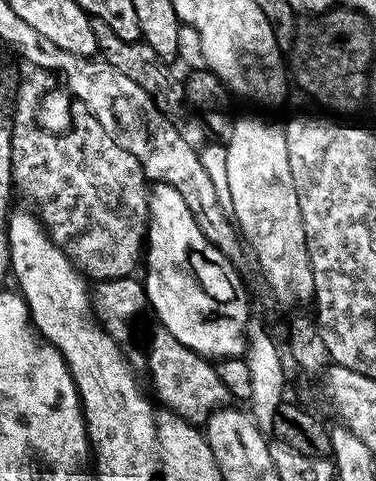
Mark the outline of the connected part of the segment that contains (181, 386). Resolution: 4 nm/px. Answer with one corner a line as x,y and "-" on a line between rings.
156,329
148,339
148,379
156,390
159,406
193,425
203,424
213,411
223,408
230,399
219,370
205,356
191,351
163,329

